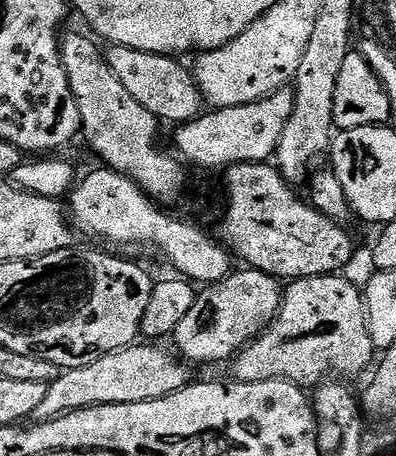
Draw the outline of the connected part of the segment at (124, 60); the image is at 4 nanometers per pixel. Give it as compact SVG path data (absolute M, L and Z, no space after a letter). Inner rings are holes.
M120 44L108 47L105 55L117 82L149 110L160 122L171 123L171 126L187 124L195 120L204 111L205 101L197 86L192 69L187 68L173 56L163 56L160 52L142 52L136 48L126 48Z

